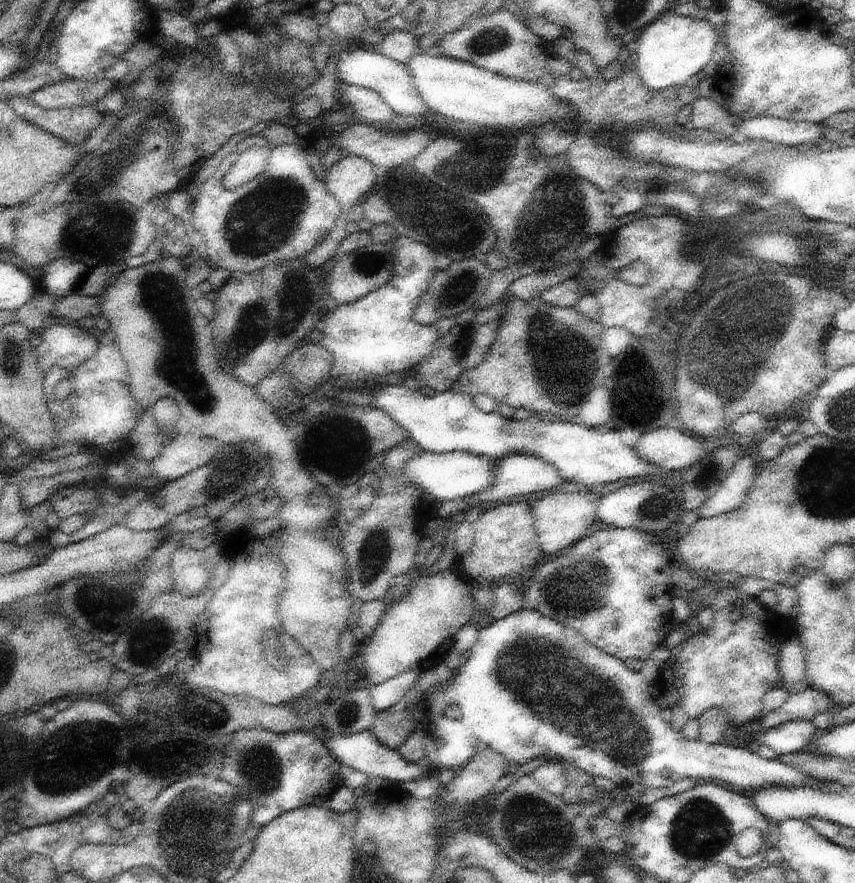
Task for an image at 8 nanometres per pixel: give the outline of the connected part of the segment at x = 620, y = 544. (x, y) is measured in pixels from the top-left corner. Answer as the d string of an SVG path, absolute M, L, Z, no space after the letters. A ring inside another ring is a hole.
M606 528L596 530L564 552L553 556L550 562L540 562L536 572L530 577L538 582L540 604L535 606L546 616L558 619L573 629L594 646L604 649L606 653L625 661L628 658L646 660L658 647L663 645L675 624L672 615L672 586L670 575L675 571L668 555L660 545L657 536L633 528Z

